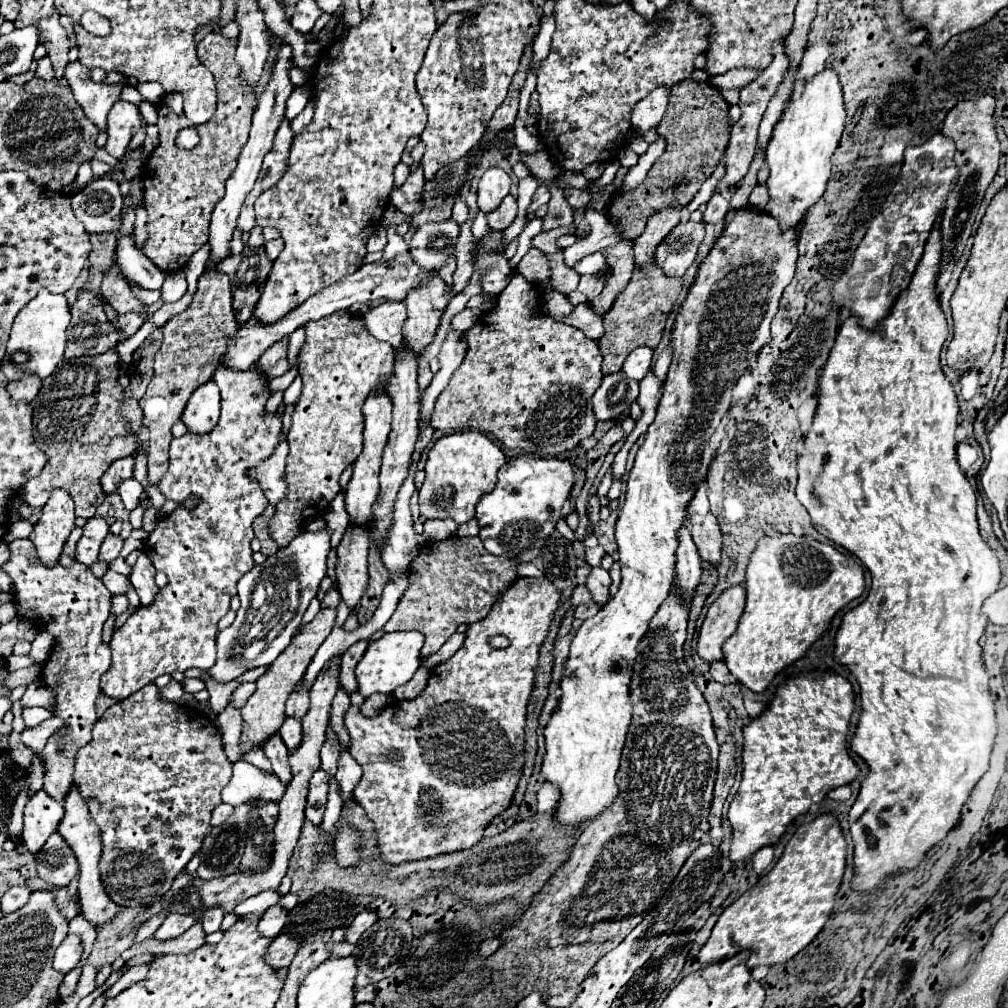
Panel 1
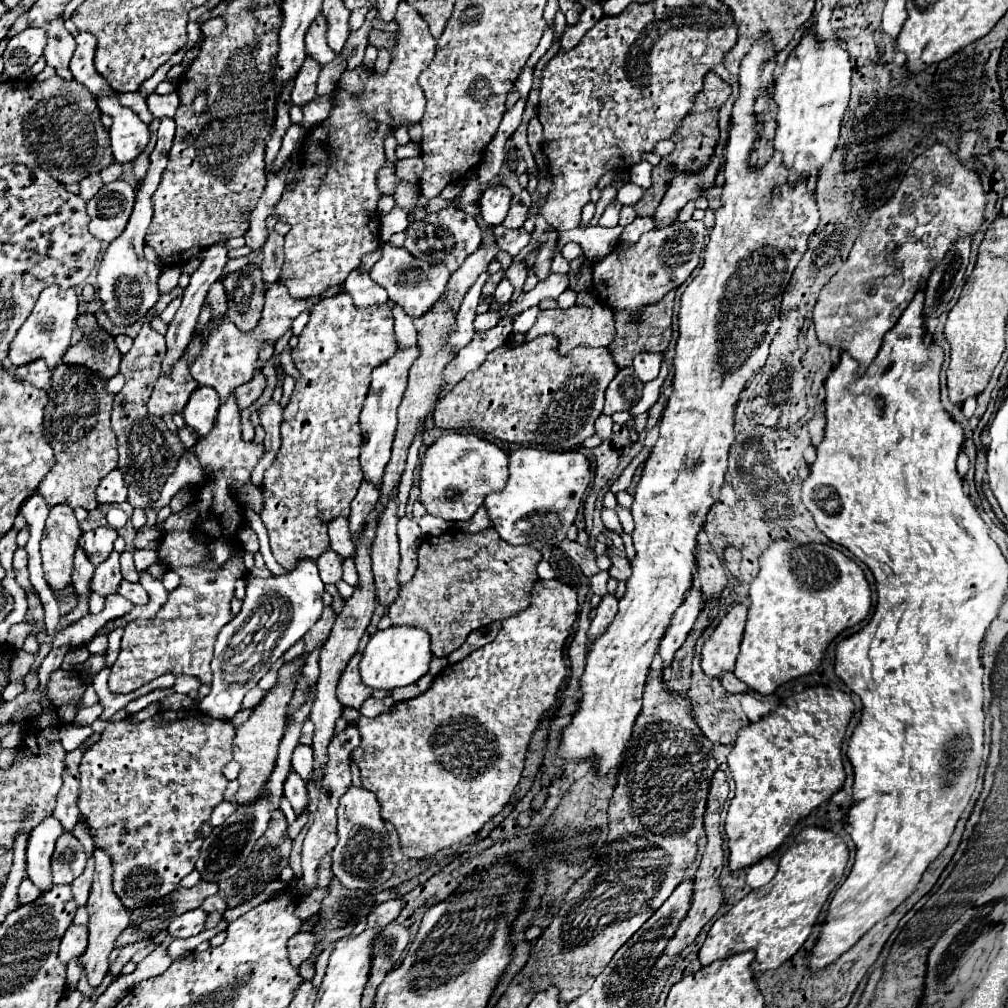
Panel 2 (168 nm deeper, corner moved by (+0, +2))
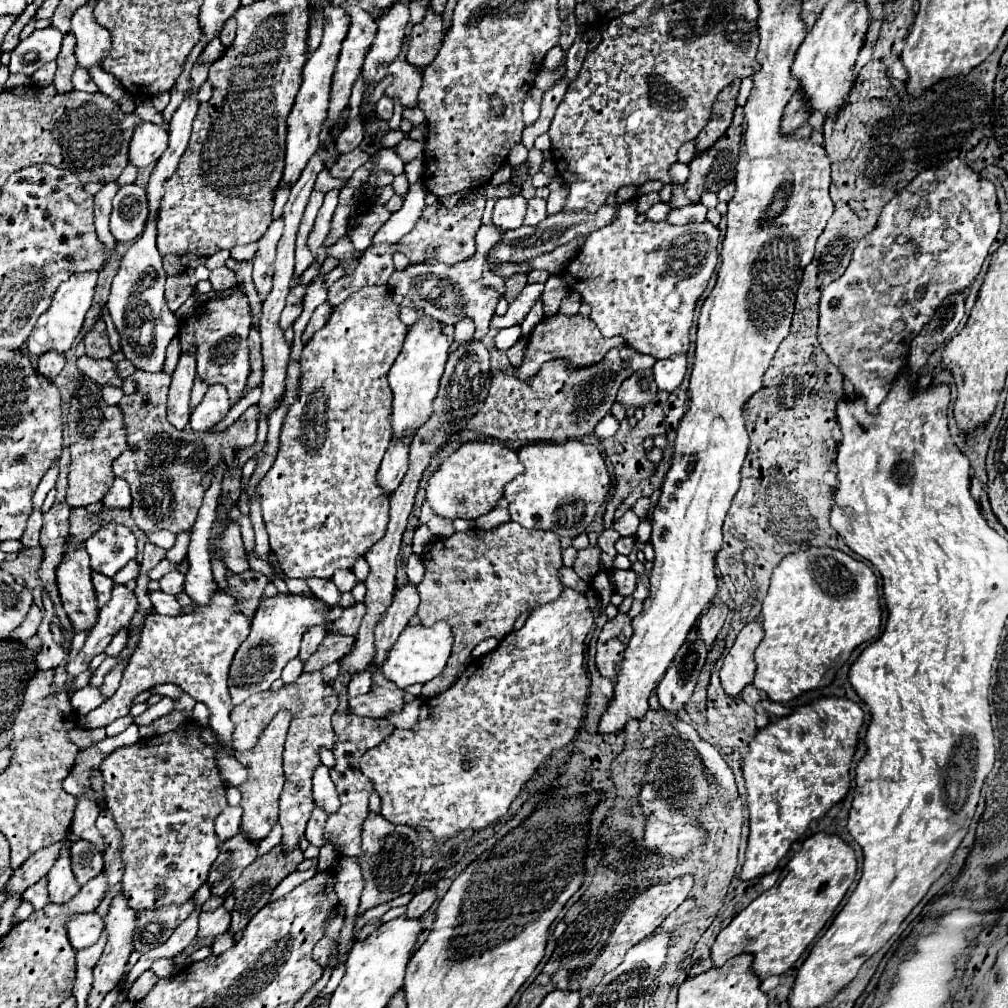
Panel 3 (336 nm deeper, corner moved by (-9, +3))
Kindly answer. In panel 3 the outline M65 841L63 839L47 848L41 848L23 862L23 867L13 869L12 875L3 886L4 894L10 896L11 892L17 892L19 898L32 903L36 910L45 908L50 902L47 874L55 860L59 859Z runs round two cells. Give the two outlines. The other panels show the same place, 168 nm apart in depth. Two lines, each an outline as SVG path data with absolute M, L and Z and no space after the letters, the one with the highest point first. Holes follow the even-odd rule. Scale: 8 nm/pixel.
M63 839L47 848L41 848L23 862L23 867L13 869L12 875L3 886L4 894L10 896L11 892L17 892L16 895L21 896L28 887L36 884L42 877L47 877L55 860L59 859L65 841Z
M42 877L42 879L38 880L36 884L28 887L26 891L19 896L19 898L27 900L28 903L32 903L32 906L36 910L45 908L50 902L50 899L48 898L49 893L47 889L47 883L47 877Z

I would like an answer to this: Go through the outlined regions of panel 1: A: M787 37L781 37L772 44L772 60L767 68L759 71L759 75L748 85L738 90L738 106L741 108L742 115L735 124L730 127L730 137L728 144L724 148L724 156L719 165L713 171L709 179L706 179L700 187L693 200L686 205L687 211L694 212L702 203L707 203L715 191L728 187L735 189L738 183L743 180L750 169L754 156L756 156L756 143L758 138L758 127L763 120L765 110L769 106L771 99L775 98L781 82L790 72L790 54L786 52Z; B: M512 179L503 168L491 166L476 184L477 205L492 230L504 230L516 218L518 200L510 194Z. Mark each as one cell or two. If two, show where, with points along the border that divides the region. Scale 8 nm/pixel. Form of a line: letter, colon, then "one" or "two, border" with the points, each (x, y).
A: two, border (723, 157), (723, 174), (715, 184), (715, 190)
B: two, border (509, 194), (495, 208), (485, 213)

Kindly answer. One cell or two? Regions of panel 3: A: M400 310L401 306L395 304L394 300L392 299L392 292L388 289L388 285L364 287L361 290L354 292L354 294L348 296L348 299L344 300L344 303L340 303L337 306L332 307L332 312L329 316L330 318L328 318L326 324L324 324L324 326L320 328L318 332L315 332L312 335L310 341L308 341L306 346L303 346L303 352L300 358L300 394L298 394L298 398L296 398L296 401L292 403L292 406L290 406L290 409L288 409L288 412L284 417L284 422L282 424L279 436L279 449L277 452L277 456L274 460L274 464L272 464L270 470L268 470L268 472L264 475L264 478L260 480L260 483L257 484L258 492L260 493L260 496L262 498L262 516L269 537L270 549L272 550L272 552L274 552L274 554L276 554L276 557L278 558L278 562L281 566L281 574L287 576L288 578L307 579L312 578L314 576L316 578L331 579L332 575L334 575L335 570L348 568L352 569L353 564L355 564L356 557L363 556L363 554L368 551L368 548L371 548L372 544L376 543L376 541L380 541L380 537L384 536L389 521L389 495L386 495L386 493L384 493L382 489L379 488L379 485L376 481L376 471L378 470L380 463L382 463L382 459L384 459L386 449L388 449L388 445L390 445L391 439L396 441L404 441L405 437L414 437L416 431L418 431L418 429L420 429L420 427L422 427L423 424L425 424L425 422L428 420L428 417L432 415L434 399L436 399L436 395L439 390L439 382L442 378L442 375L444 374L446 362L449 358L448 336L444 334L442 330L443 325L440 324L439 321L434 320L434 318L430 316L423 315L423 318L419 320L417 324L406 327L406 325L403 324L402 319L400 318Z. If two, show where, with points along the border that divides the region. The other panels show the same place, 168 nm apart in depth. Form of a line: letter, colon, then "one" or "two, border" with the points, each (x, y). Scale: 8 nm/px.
A: two, border (408, 327), (401, 350), (395, 357), (386, 375), (391, 393), (389, 415), (391, 438)

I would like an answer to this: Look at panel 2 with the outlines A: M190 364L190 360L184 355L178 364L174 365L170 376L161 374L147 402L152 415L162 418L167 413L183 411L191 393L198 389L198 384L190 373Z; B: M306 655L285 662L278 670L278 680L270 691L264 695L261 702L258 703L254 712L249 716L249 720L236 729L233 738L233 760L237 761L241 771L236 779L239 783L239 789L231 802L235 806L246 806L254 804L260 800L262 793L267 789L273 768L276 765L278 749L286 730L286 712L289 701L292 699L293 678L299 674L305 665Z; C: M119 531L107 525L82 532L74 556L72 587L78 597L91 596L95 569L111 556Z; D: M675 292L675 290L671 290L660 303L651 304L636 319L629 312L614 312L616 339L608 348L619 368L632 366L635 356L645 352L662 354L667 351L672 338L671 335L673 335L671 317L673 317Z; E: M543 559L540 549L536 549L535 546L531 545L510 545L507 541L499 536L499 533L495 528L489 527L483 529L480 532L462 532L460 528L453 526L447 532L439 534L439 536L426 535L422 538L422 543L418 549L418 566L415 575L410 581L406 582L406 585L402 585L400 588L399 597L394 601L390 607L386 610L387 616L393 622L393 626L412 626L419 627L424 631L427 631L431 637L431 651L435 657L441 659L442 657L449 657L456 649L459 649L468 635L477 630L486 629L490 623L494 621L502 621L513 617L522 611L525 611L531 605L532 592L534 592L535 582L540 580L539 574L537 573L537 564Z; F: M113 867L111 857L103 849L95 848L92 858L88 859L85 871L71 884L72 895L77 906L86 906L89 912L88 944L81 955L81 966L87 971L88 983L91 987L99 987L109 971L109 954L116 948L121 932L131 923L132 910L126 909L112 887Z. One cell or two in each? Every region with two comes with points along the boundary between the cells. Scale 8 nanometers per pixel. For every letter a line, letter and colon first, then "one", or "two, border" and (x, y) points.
A: one
B: one
C: two, border (77, 546), (85, 553), (95, 568)
D: one
E: one
F: two, border (93, 857), (93, 879), (86, 905)

